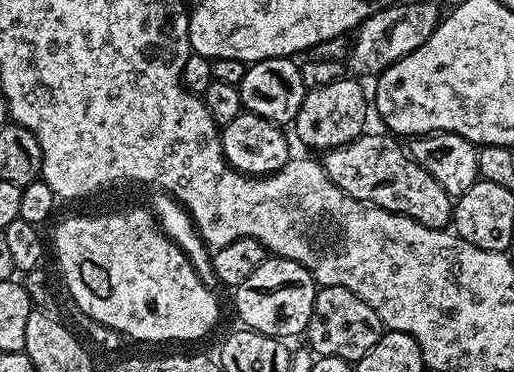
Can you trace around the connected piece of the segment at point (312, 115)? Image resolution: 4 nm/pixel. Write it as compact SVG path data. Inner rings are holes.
M346 76L306 93L295 123L297 138L303 145L332 152L338 146L347 146L361 137L366 129L365 117L371 114L371 102L365 99L365 90L356 81L360 82L356 77Z

